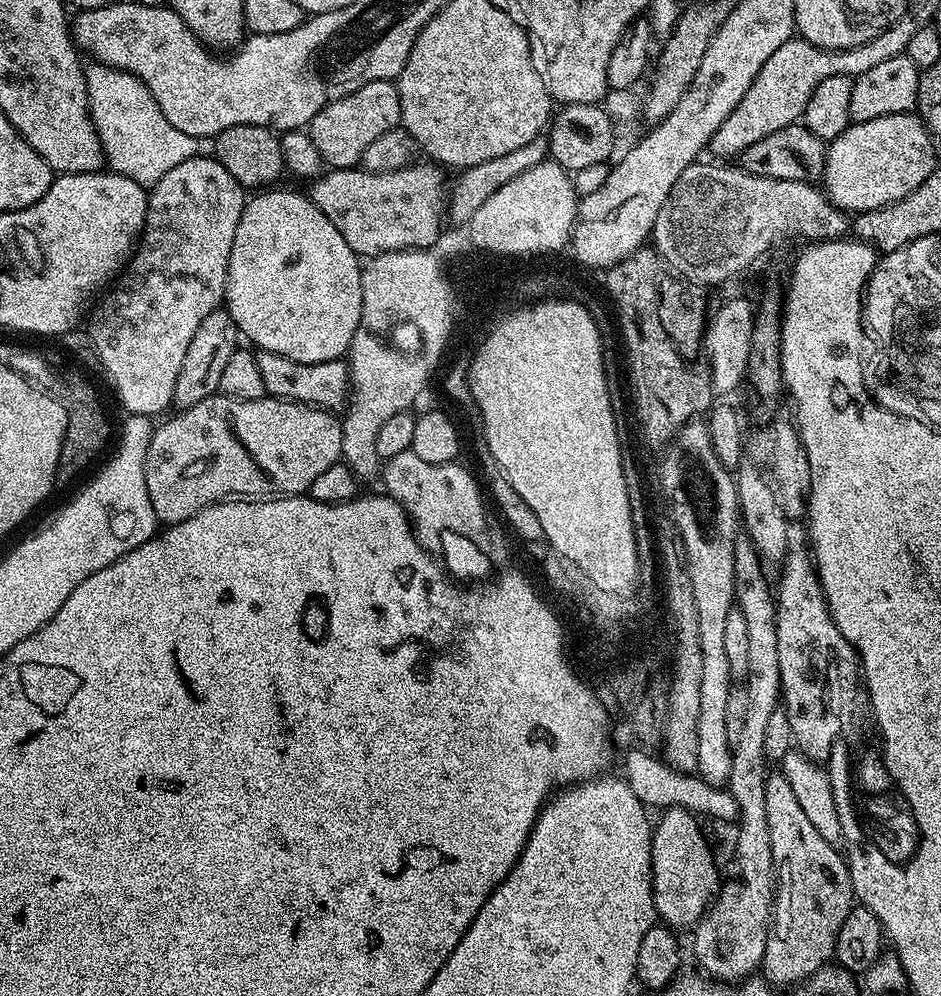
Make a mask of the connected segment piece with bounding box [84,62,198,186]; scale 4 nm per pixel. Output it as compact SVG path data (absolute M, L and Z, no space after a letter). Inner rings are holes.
M92 62L87 65L84 77L88 87L88 109L92 112L92 121L111 171L151 186L174 170L178 162L186 162L186 158L197 155L197 137L182 134L182 130L170 126L166 114L162 114L158 102L154 102L154 94L150 94L134 74Z

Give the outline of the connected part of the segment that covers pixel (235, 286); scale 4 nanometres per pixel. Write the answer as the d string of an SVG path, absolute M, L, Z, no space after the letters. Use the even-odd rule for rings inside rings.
M264 190L247 201L244 205L244 213L238 222L238 230L234 230L234 244L230 246L230 260L228 262L228 277L224 286L223 307L234 318L236 331L241 337L253 340L257 349L282 354L294 362L313 364L314 362L330 362L339 360L347 353L352 345L354 334L358 330L358 322L362 314L362 286L360 274L362 271L361 257L357 256L350 246L346 246L346 238L338 234L338 226L322 214L322 210L307 195L299 196L296 192L272 192L276 190Z

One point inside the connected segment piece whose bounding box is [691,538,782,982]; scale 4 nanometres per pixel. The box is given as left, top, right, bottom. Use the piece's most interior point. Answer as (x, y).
(730, 942)

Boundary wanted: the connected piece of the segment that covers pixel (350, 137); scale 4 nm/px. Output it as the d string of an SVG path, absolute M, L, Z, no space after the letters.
M379 80L363 84L354 94L346 94L346 98L338 98L338 102L330 102L312 120L310 135L314 146L318 146L318 154L322 154L325 165L333 168L354 168L363 161L366 146L374 142L374 138L386 134L386 130L400 124L400 99L395 83L390 80Z

